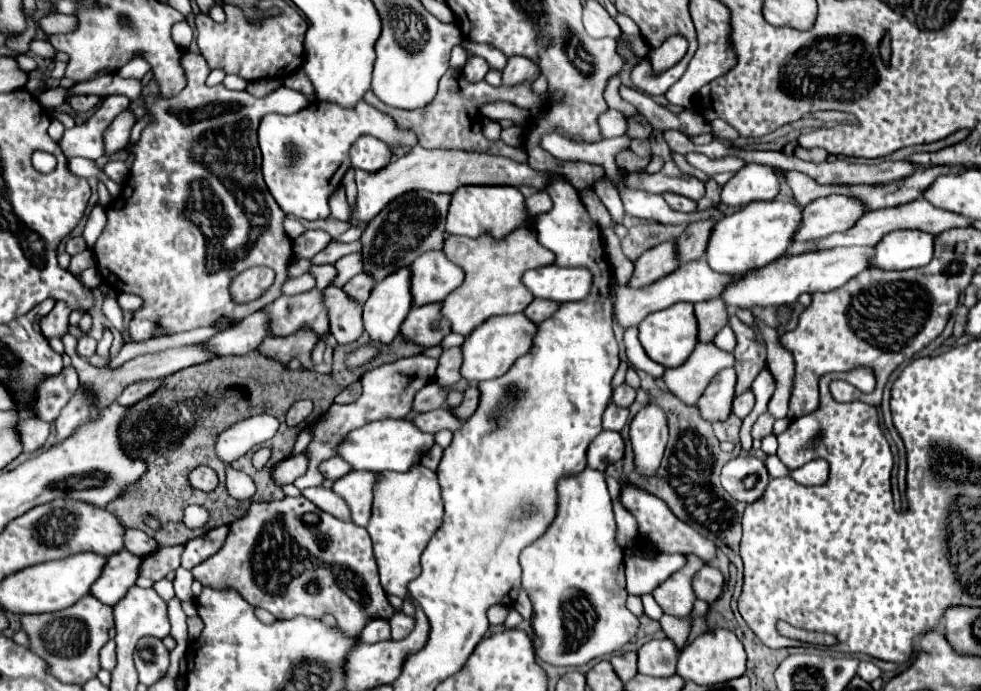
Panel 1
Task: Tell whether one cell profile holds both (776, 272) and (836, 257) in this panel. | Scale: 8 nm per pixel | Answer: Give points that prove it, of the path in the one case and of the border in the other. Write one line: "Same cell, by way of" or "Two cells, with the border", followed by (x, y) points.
Same cell, by way of (805, 261)

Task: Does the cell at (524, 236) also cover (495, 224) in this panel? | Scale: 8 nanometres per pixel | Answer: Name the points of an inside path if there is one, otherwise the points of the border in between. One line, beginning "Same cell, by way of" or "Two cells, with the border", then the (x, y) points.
Two cells, with the border (451, 235), (479, 238), (485, 233), (490, 233), (491, 237), (500, 239), (518, 229), (518, 226), (525, 222), (527, 215)

